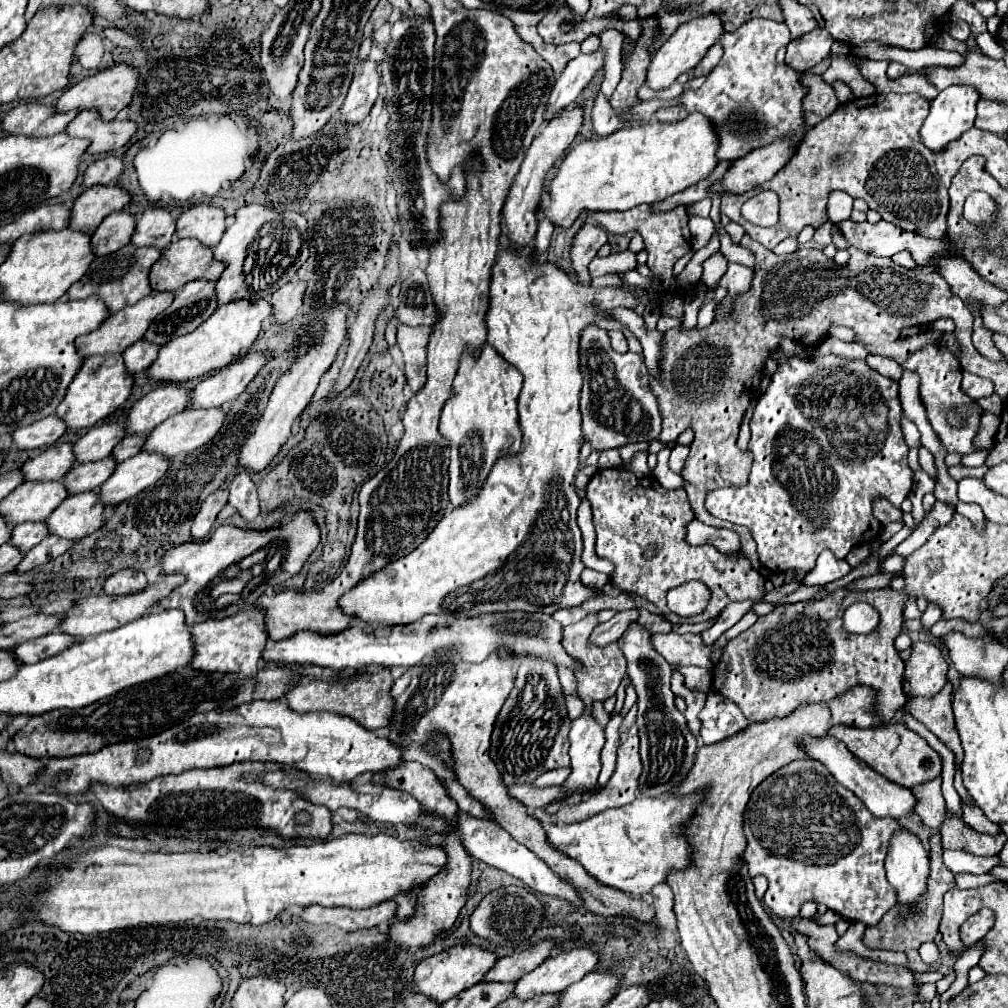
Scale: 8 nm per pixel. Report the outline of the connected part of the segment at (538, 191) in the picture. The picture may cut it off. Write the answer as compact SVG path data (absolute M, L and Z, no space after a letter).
M573 106L569 110L561 110L557 118L551 118L545 128L535 136L533 144L529 146L529 152L521 164L521 170L509 190L509 196L503 206L503 226L505 226L505 236L513 246L527 246L533 242L533 236L537 232L537 222L539 222L539 204L543 196L543 186L545 186L545 176L547 172L555 166L555 162L565 154L565 150L571 146L573 138L577 136L579 128L583 126L583 106Z

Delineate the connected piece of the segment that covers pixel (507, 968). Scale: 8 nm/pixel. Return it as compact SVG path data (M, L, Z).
M545 940L539 942L537 946L533 946L533 950L525 950L525 952L515 952L513 956L505 956L501 960L497 960L497 964L485 974L485 982L511 982L521 978L523 974L527 974L529 970L537 968L549 954L549 950L553 948L553 942Z

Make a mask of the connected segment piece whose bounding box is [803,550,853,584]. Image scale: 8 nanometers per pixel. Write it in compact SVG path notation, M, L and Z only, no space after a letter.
M825 550L817 558L815 568L803 578L803 584L825 584L825 582L833 582L833 580L839 580L839 578L847 576L851 570L853 570L853 566L847 564L847 560L839 560L829 550Z

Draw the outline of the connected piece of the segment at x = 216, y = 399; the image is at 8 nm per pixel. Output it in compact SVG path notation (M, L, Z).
M251 352L249 356L241 358L239 362L233 362L229 368L223 368L219 372L213 372L211 376L203 378L189 396L189 410L199 408L219 408L221 404L233 402L245 386L253 380L253 376L259 372L259 368L265 364L265 354Z

